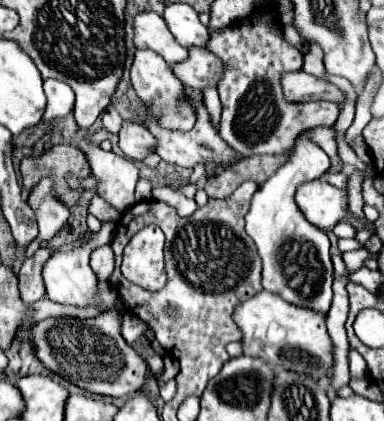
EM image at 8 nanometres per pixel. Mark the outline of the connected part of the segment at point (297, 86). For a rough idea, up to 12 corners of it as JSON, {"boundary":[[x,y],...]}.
{"boundary":[[304,71],[280,79],[284,99],[292,103],[330,99],[344,93]]}

